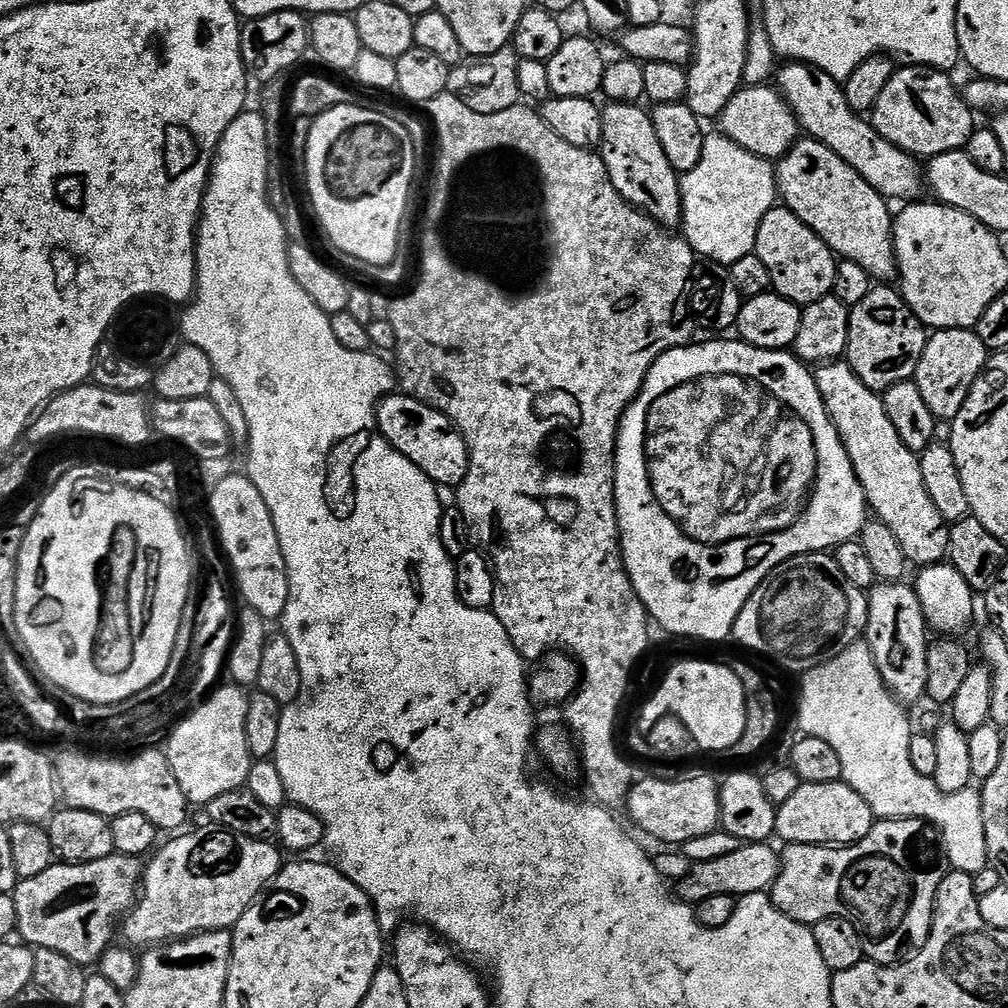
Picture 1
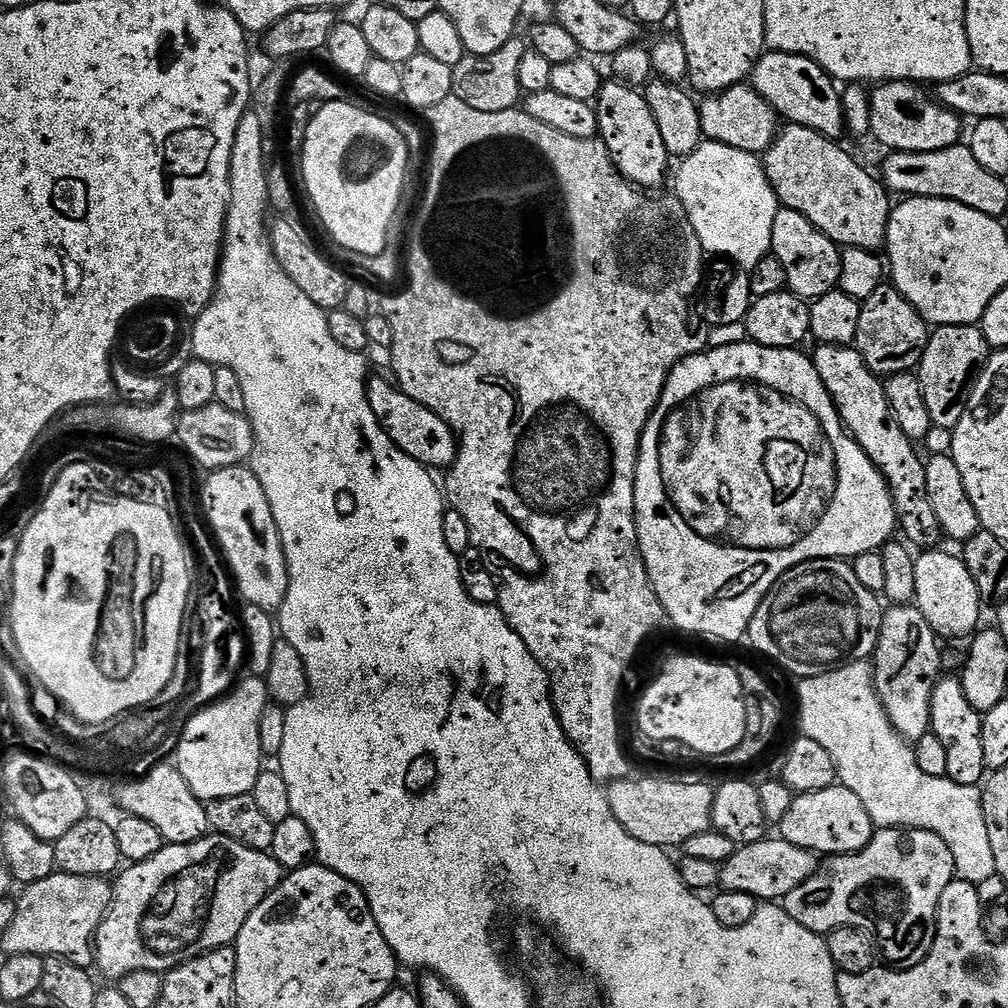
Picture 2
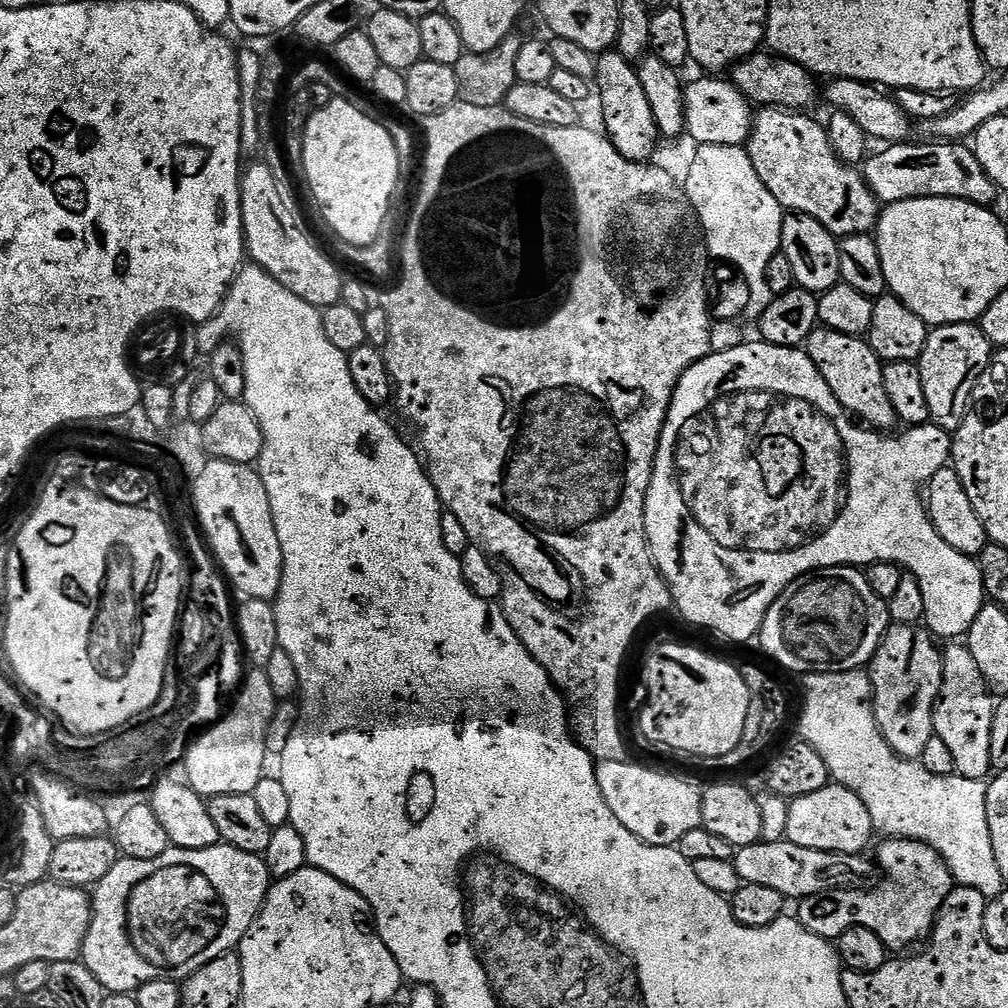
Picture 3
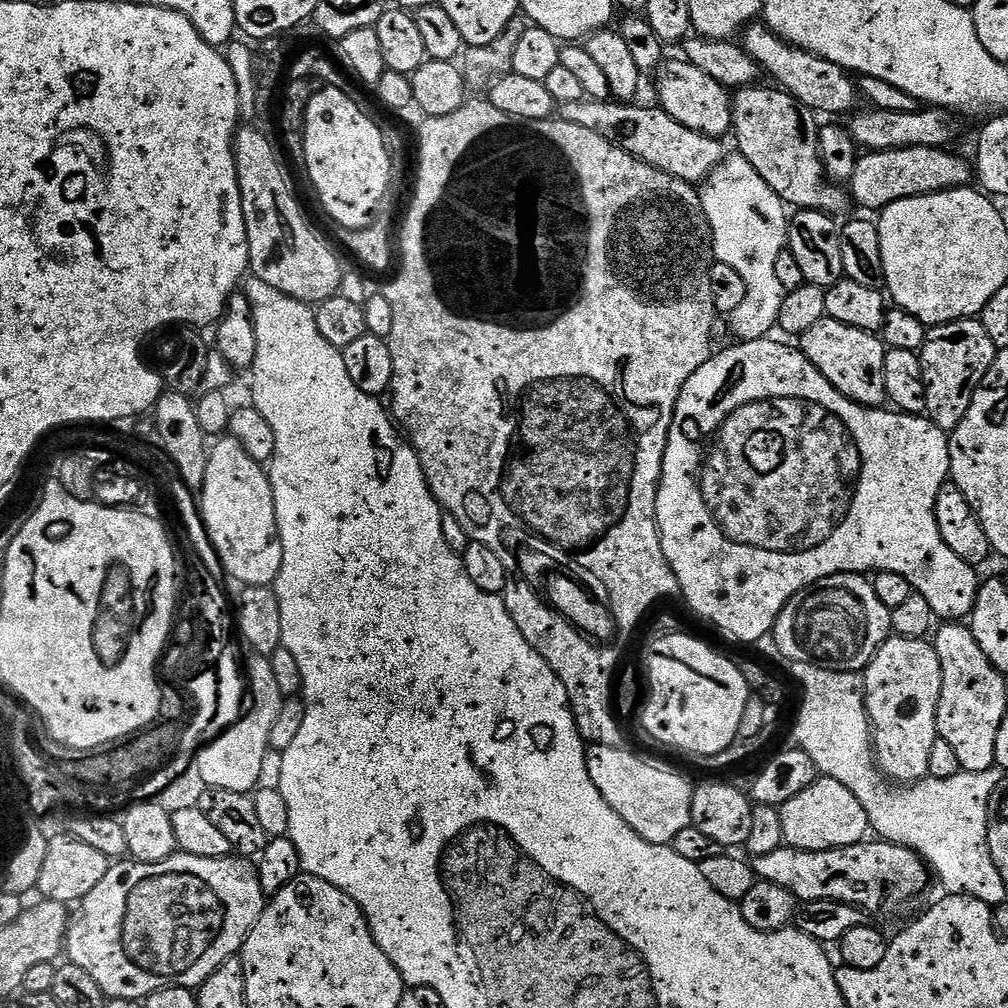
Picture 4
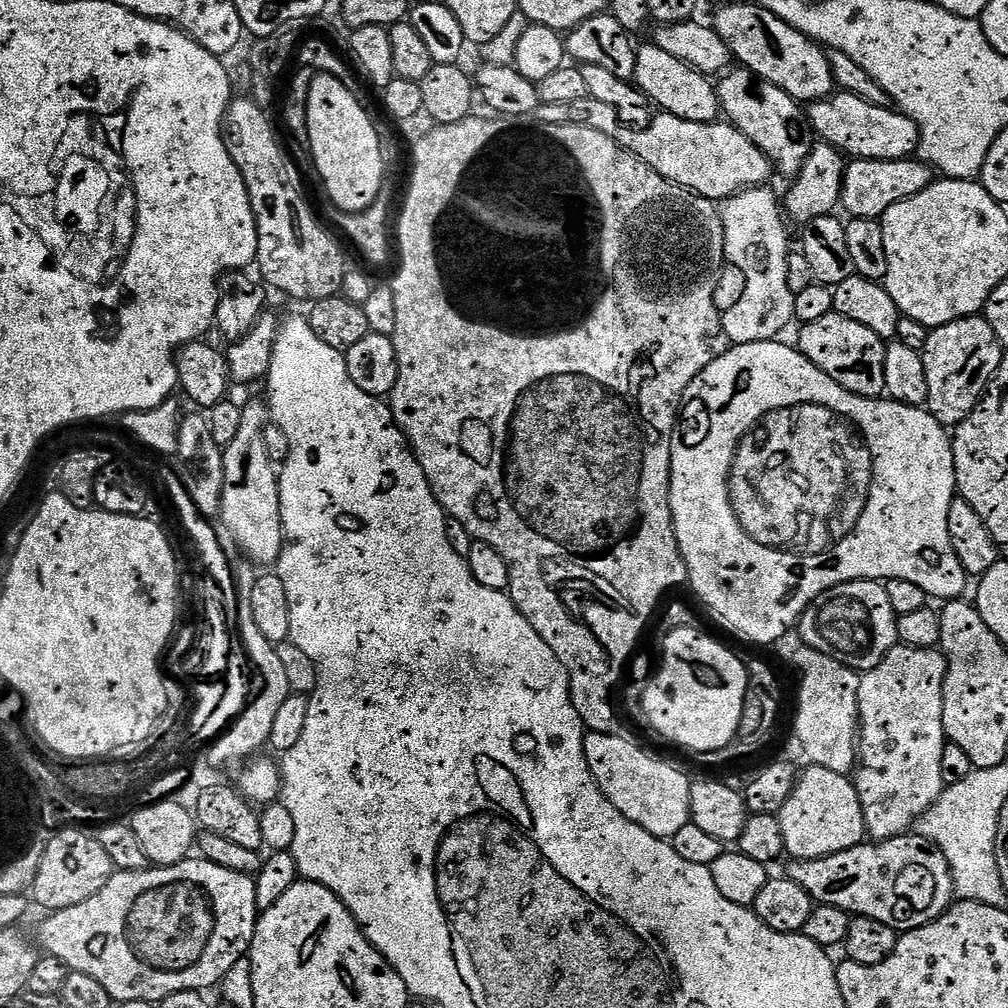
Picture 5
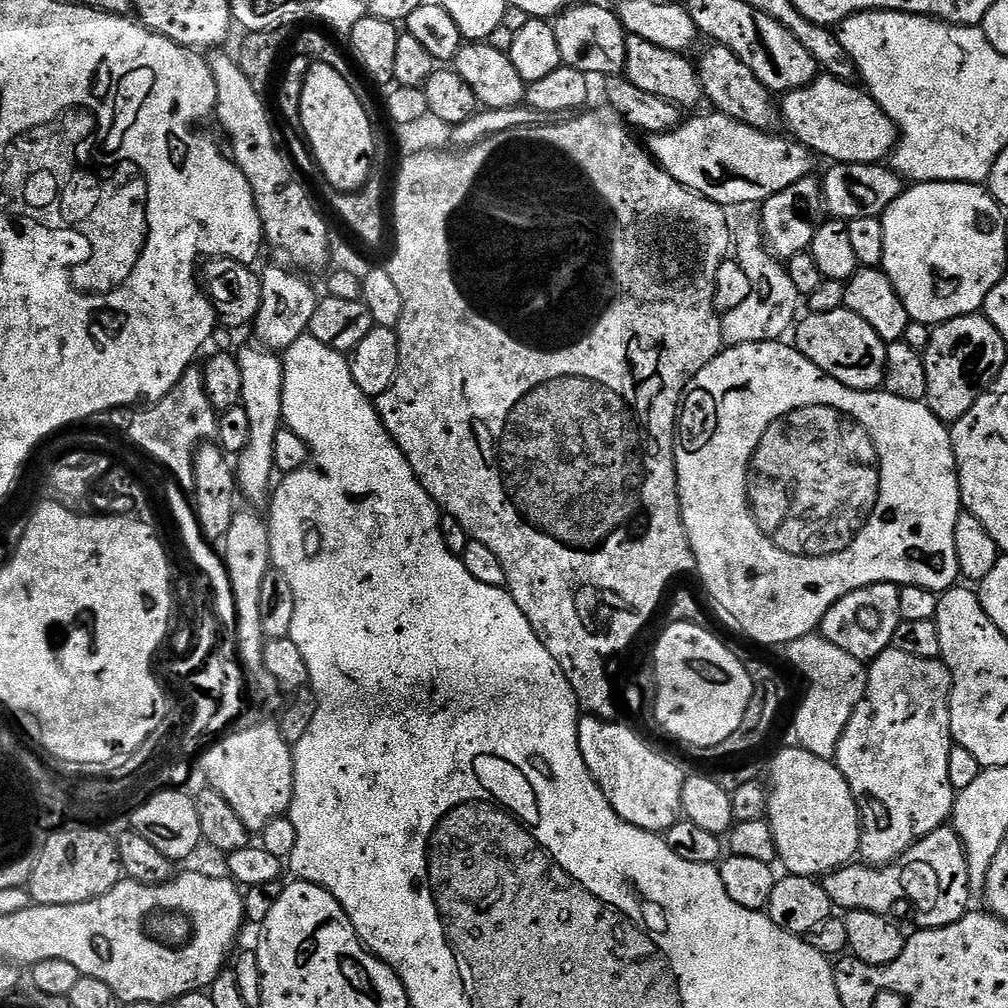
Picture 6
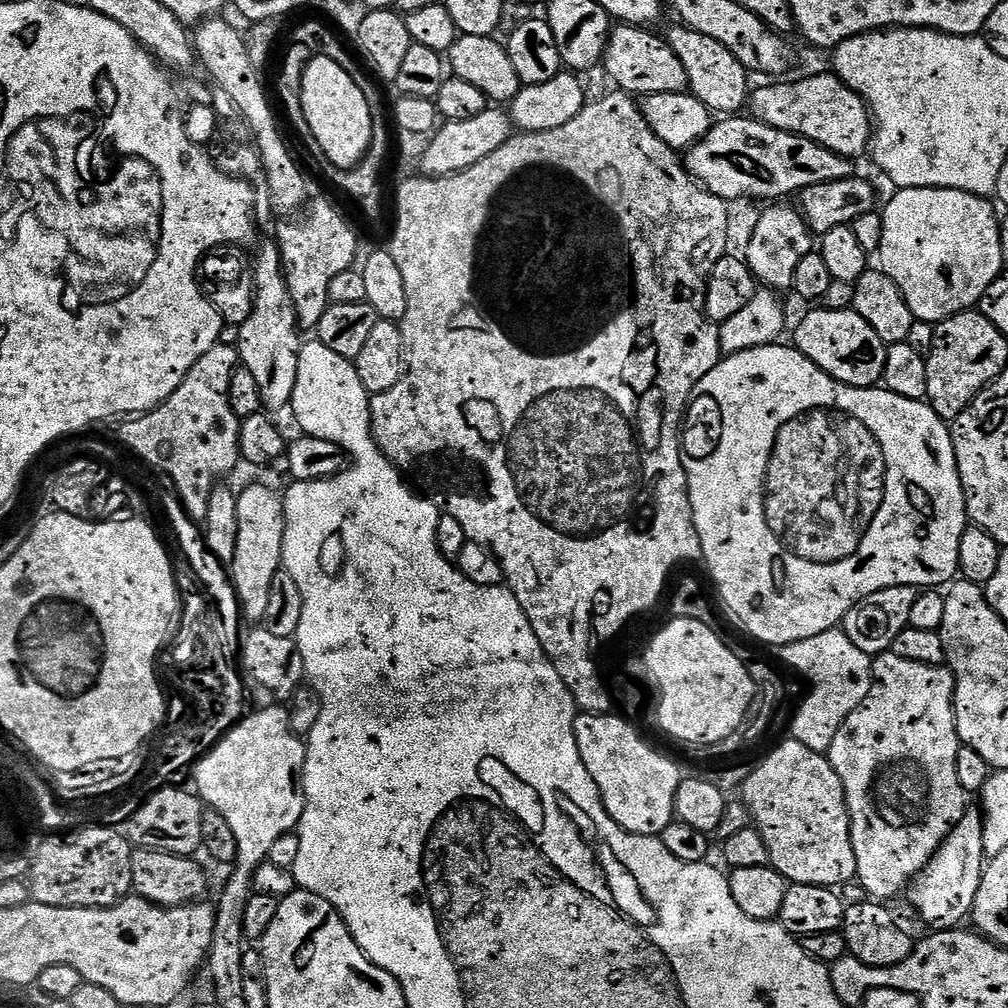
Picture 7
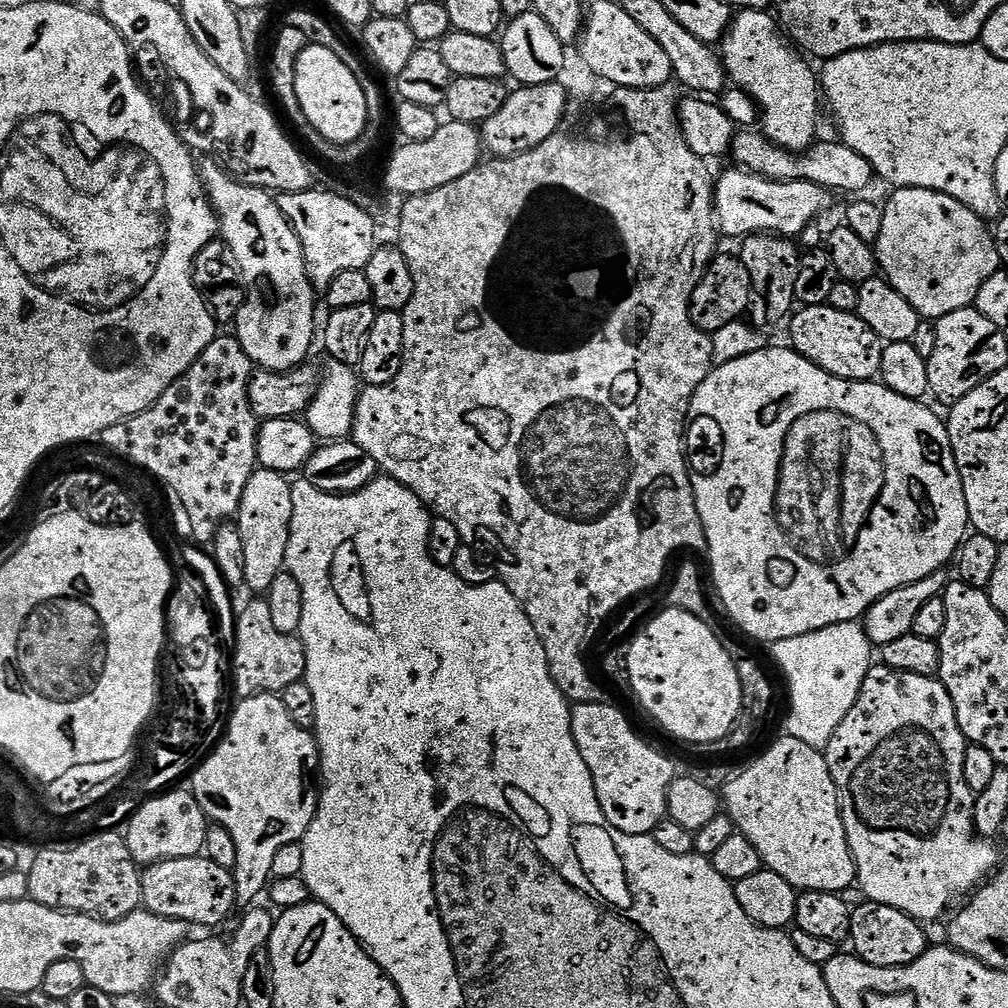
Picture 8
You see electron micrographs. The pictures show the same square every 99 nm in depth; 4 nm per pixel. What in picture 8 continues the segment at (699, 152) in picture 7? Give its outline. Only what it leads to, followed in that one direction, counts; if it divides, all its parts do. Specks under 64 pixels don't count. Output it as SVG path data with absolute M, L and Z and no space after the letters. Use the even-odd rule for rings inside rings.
M744 130L733 140L730 156L731 159L736 159L735 163L743 168L745 172L753 172L759 176L765 176L768 180L805 180L806 182L814 182L815 184L821 184L823 188L829 189L836 194L839 194L839 192L867 193L864 191L871 186L872 180L874 181L874 173L870 162L866 162L866 158L862 158L862 154L858 154L858 150L854 150L850 145L843 142L837 142L837 144L816 142L807 151L797 154L773 144L771 140L759 131L756 133L756 130Z

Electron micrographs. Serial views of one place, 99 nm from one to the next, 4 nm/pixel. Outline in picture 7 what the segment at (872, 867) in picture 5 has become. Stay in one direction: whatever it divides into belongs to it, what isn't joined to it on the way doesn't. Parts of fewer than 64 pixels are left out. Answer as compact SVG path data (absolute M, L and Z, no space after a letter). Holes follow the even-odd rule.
M965 811L964 817L952 828L952 833L944 839L944 845L930 858L930 862L920 871L914 881L916 888L916 908L920 916L932 930L959 928L969 919L978 886L984 877L984 817L979 811Z

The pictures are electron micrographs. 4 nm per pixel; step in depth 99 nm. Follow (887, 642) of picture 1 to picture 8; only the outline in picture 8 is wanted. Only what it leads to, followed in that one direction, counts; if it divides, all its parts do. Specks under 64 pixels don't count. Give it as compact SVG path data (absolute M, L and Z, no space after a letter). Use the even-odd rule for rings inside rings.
M873 666L868 671L866 682L858 694L858 702L842 718L842 726L834 730L834 738L830 738L827 748L823 749L826 762L830 766L830 774L836 783L840 795L840 817L846 826L846 838L856 863L856 879L858 888L865 892L867 899L874 904L894 906L894 910L902 910L907 916L915 920L929 922L936 920L952 903L956 896L967 897L975 893L993 875L996 864L995 843L981 838L976 830L976 798L977 793L966 786L966 750L968 741L965 740L962 730L958 726L958 718L954 714L954 702L940 679L922 674L899 672L893 668Z

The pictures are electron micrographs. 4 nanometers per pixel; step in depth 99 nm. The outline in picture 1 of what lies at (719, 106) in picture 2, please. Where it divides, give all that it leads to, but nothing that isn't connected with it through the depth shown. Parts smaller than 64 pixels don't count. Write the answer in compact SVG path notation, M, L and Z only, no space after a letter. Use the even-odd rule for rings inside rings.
M744 86L726 102L726 110L718 117L719 131L750 154L769 162L778 162L795 146L802 129L779 91L772 86Z

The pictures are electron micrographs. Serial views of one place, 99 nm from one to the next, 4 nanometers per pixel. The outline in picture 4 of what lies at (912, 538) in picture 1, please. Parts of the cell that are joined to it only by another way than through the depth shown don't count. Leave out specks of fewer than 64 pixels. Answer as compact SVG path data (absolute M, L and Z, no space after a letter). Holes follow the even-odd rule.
M827 318L814 322L798 338L799 351L846 398L867 408L879 408L889 403L886 394L886 344L875 332L846 326L846 322L834 322Z

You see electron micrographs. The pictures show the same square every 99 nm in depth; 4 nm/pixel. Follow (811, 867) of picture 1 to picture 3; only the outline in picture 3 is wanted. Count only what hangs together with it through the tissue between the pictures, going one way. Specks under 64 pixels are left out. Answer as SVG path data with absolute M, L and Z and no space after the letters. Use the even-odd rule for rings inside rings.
M888 838L883 843L884 845L880 848L878 868L879 871L880 868L884 871L884 881L877 888L869 887L867 890L833 890L827 894L807 896L798 904L798 908L800 908L798 919L803 928L832 942L846 930L850 930L854 926L862 926L866 930L874 930L874 934L878 934L878 938L882 938L882 942L892 954L903 953L908 950L903 950L903 948L918 943L920 939L923 941L931 933L940 907L952 893L954 887L952 871L948 869L946 862L938 854L938 850L934 850L928 844L899 838Z

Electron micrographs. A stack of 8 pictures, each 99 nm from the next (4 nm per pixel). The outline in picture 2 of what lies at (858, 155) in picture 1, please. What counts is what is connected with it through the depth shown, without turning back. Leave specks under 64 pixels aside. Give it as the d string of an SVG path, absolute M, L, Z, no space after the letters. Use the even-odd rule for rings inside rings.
M765 51L754 66L750 77L750 86L776 112L781 121L788 124L801 124L823 136L839 141L840 135L845 135L844 111L840 101L841 89L837 81L827 72L805 56L790 54L789 52Z

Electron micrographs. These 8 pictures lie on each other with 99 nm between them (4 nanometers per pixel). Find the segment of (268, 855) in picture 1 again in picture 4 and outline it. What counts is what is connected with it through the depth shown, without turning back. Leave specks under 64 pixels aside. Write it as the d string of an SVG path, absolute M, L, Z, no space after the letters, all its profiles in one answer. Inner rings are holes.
M173 854L157 864L138 864L135 860L128 858L123 862L116 862L109 867L106 878L86 894L86 898L78 905L80 913L71 917L68 925L68 939L66 941L66 956L74 966L82 966L94 982L104 992L108 1000L138 1000L145 1001L150 994L154 994L163 988L190 988L199 989L201 984L214 974L231 956L237 955L244 946L244 939L250 934L250 930L258 922L266 907L266 897L260 885L260 873L257 865L248 858L237 858L235 855L223 856L222 858L198 858L197 856L186 856Z

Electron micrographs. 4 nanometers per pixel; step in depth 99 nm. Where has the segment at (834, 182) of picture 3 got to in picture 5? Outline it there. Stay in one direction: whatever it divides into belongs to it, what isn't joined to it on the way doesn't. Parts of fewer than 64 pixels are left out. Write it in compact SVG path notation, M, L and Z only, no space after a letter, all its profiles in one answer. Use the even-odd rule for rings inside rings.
M743 66L723 73L716 84L716 93L727 123L736 125L739 132L746 134L746 138L750 138L750 142L768 156L779 175L781 172L787 178L795 178L811 154L814 143L801 101L790 98L786 90L774 86L774 82L766 82Z

